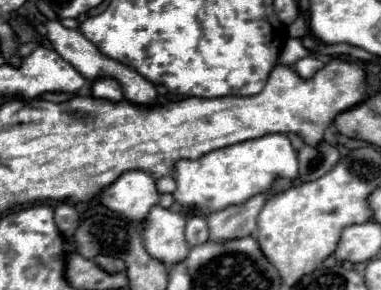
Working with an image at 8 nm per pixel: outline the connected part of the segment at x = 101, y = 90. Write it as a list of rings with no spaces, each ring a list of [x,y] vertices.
[[[95,80],[91,84],[91,96],[101,98],[101,100],[109,100],[109,102],[123,100],[123,92],[121,92],[121,86],[117,80]]]

